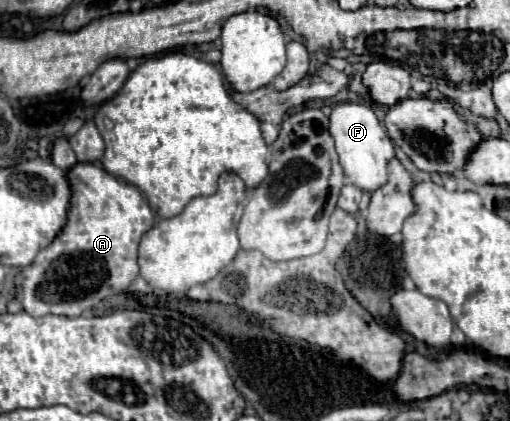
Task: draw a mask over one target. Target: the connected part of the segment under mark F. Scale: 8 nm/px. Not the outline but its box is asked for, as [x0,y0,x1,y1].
[330,104,394,192]

